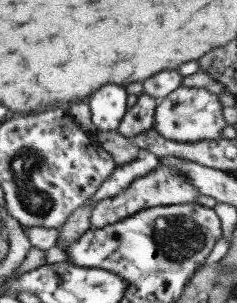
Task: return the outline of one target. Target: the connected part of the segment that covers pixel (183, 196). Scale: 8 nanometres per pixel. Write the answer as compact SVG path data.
M159 164L155 170L151 170L145 176L135 178L127 188L118 191L115 196L95 202L89 214L89 227L101 228L146 208L193 203L198 194L197 188L189 184L179 172L173 172L171 168Z

